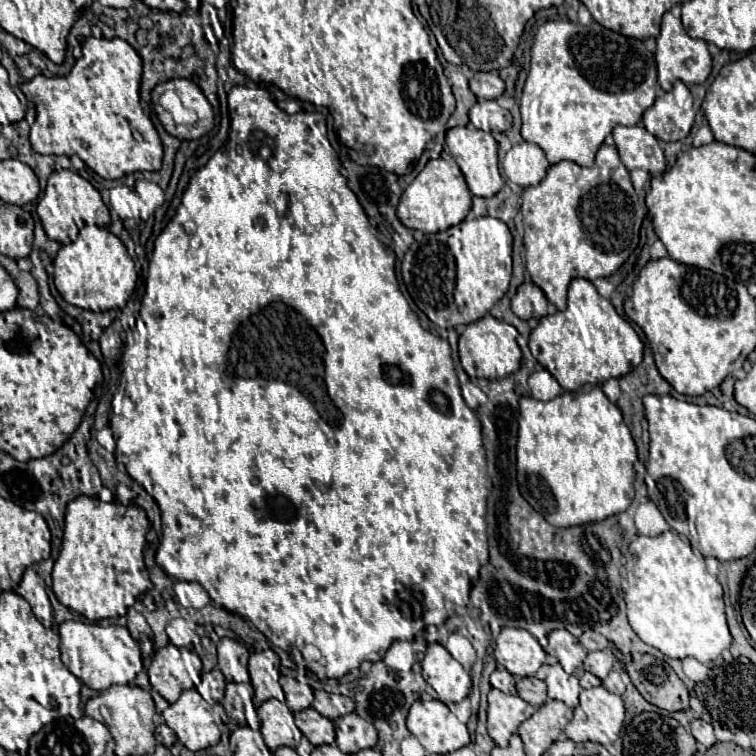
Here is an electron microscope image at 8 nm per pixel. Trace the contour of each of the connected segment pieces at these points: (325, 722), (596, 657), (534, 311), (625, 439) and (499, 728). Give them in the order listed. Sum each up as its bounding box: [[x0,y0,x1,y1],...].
[[295,708,335,744],[583,650,613,678],[511,282,549,320],[517,386,637,528],[487,688,535,748]]

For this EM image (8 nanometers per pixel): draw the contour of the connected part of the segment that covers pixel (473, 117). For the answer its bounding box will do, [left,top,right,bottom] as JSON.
[469,100,512,132]

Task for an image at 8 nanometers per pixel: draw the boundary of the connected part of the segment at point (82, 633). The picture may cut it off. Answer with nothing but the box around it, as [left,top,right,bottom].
[59,621,141,690]

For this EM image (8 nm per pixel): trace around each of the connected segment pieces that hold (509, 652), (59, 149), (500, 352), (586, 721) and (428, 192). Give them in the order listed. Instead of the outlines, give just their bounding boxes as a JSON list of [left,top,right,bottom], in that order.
[[493,628,547,676],[21,38,163,178],[458,314,521,380],[565,686,625,746],[397,158,471,234]]

